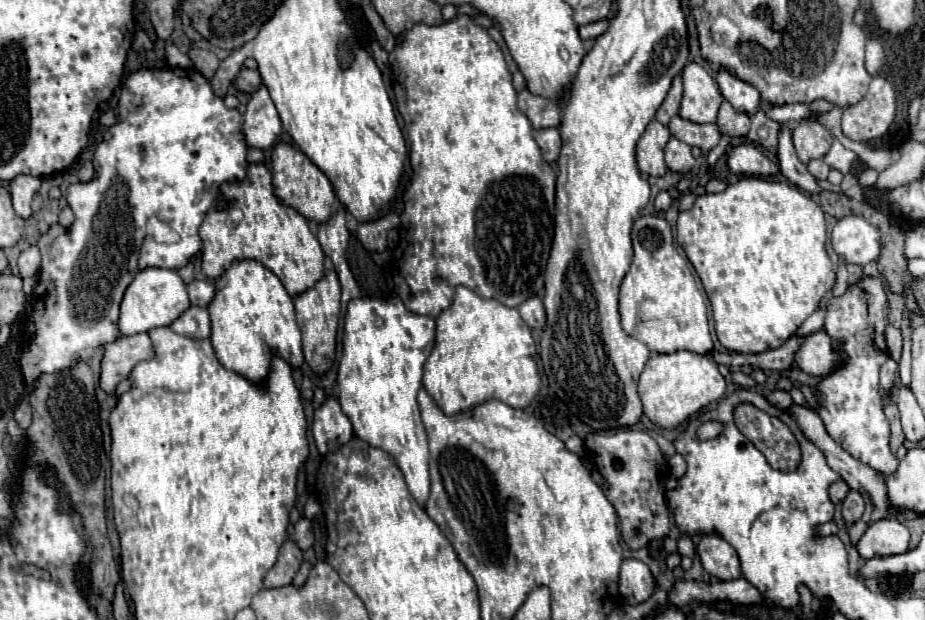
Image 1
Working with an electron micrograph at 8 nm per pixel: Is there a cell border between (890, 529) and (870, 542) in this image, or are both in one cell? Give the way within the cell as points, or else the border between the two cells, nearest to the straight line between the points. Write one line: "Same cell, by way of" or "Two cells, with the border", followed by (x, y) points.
Same cell, by way of (876, 532)

